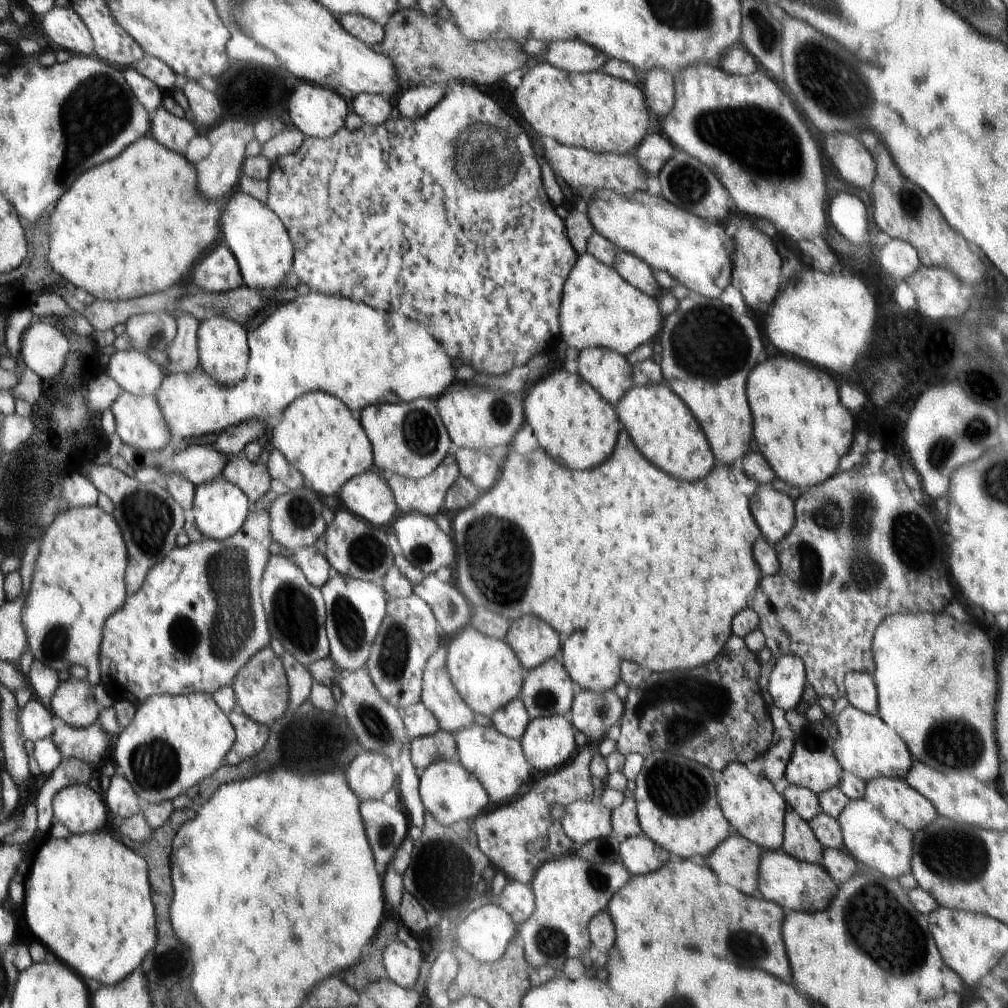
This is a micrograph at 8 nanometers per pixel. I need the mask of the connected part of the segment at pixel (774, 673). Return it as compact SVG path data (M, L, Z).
M799 656L778 657L769 674L768 693L782 710L794 710L802 700L806 686L805 664Z

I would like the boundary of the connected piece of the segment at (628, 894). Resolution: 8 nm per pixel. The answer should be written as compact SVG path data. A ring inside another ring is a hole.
M674 854L669 857L670 860L668 859L666 864L663 864L660 868L657 868L651 873L646 873L645 875L631 875L628 882L622 888L619 888L617 894L610 899L607 910L614 923L616 935L614 946L612 946L610 950L614 950L614 948L632 948L632 950L638 952L638 950L642 950L644 946L648 948L648 946L654 946L654 944L660 944L660 942L662 942L662 944L674 944L674 948L664 948L664 952L670 954L670 952L676 952L680 946L682 946L682 948L694 948L694 950L696 950L696 948L698 948L698 940L700 940L700 948L702 948L702 952L706 952L706 956L718 956L718 952L720 952L722 956L718 956L718 960L728 960L728 962L732 962L732 964L736 964L736 966L742 966L742 968L748 968L748 966L750 966L750 968L758 968L758 970L764 970L764 972L772 974L772 976L779 978L786 984L792 984L793 976L781 929L783 927L783 920L785 919L785 911L783 908L775 902L767 901L759 889L756 896L748 896L747 894L744 894L744 892L740 892L736 886L718 880L716 873L709 866L702 864L700 860L678 858L678 855L674 856ZM710 932L722 934L722 936L720 936L722 940L720 940L720 938L714 940L714 936L710 936Z

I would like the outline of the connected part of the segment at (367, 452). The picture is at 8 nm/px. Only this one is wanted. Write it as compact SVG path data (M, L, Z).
M322 391L307 392L296 397L280 414L280 419L274 423L272 442L284 458L300 471L305 480L305 485L316 492L321 492L324 497L335 500L342 486L350 479L372 469L372 441L367 436L360 420L354 420L350 408L338 397Z

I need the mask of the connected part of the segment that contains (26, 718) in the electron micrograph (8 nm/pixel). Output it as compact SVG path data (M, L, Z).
M34 695L25 704L18 718L25 740L37 740L50 737L54 730L53 714Z

